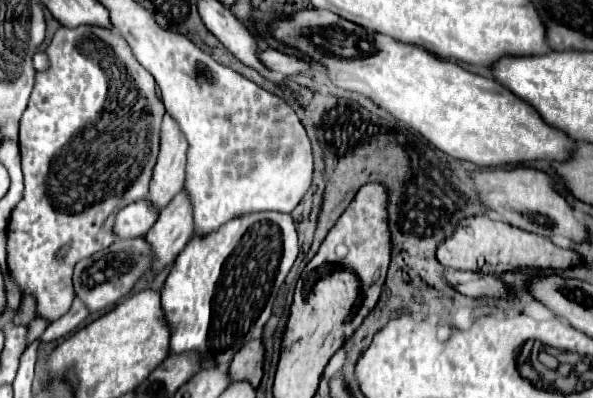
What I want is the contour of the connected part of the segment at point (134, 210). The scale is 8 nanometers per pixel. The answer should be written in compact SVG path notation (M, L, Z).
M137 200L123 210L119 210L115 220L115 234L119 238L137 238L145 236L147 230L155 224L159 212L147 200Z

